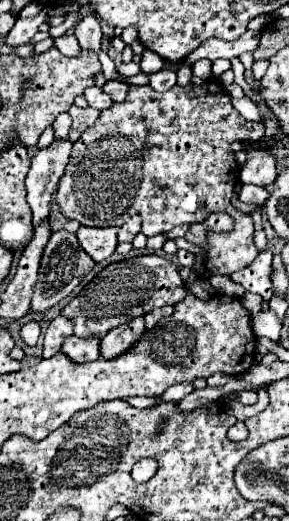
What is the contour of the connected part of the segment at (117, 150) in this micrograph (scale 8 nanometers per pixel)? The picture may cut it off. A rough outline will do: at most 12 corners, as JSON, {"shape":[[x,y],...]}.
{"shape":[[216,79],[132,85],[74,143],[56,203],[146,237],[228,213],[206,269],[258,249],[230,145],[264,137]]}

